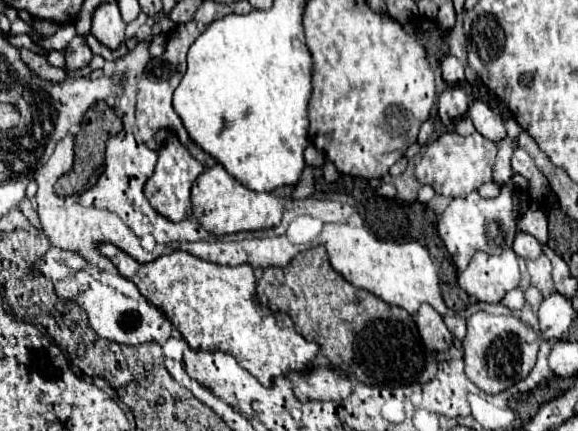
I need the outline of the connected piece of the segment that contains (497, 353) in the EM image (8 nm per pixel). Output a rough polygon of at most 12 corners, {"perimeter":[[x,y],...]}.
{"perimeter":[[476,312],[462,340],[466,376],[486,394],[524,380],[540,336]]}

